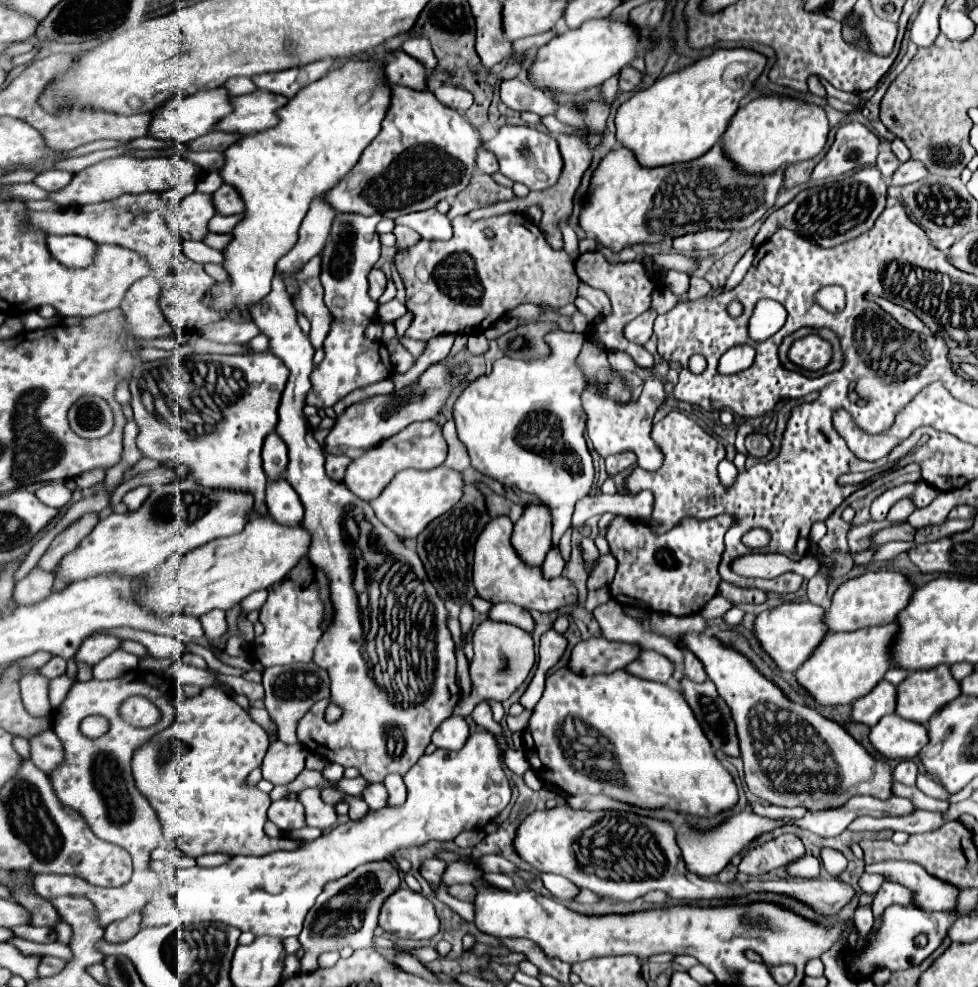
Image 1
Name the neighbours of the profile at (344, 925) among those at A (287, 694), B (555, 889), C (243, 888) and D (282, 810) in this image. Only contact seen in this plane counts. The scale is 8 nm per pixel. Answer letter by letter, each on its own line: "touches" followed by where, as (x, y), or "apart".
A: apart
B: apart
C: touches (331, 882)
D: apart

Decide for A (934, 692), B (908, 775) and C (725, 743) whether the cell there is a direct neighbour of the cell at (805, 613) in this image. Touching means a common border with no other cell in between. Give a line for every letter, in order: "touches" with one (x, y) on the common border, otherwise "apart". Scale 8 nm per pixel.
A: apart
B: apart
C: apart

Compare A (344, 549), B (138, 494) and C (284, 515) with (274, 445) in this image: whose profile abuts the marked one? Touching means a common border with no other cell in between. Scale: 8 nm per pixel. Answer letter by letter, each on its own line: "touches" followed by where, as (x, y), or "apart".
A: touches (287, 450)
B: apart
C: touches (277, 478)

